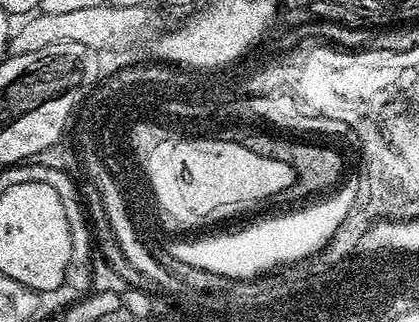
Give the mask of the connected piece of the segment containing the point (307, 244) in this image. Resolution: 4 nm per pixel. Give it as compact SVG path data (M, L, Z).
M347 185L333 190L331 194L324 197L321 203L311 203L304 205L304 215L296 215L291 209L285 210L284 215L272 215L269 219L260 219L257 223L252 223L249 227L244 227L241 231L232 231L229 235L204 235L201 239L190 239L185 243L180 239L177 243L172 243L168 247L169 253L176 257L180 263L185 263L196 273L207 273L209 276L230 278L231 275L252 275L254 271L263 270L272 266L273 263L280 263L285 259L297 259L299 255L312 259L317 252L327 246L334 233L346 219L350 210L350 205L354 202L354 195L350 193Z

